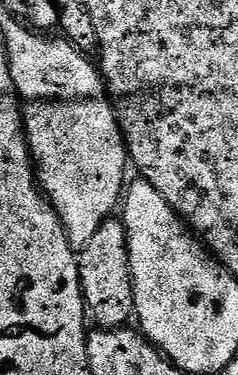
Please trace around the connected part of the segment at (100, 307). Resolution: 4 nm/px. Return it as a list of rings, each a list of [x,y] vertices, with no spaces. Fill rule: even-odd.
[[[121,218],[105,219],[96,229],[96,237],[78,255],[78,272],[82,282],[82,296],[86,298],[89,314],[99,328],[125,327],[135,318],[134,278],[130,272],[130,250],[126,224]]]

